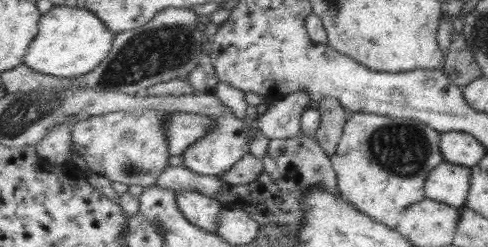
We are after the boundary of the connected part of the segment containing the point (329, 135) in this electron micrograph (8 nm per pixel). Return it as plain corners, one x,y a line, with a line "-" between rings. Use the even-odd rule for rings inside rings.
334,97
322,99
318,110
322,113
322,124
317,132
317,143
332,158
337,153
350,112

